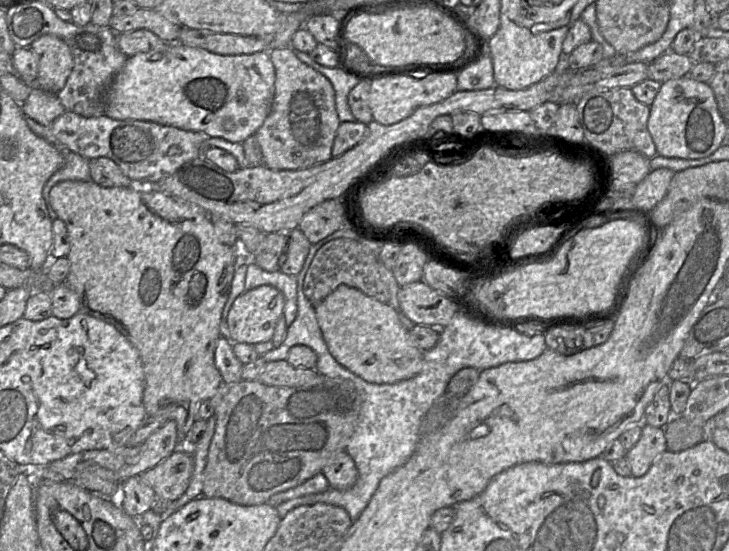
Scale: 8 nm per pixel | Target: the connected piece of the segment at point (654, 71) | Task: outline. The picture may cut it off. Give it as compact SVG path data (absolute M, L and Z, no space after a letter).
M668 51L648 64L648 79L663 83L681 78L687 76L693 65L689 55Z

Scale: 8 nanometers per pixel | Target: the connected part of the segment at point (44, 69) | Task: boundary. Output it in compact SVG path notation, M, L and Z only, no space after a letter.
M42 35L29 46L38 56L38 76L35 86L58 94L70 76L74 61L69 46L59 37Z

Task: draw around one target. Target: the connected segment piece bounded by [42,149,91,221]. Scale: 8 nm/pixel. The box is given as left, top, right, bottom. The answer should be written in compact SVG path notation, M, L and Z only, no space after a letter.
M63 150L64 164L56 171L46 182L43 187L42 195L44 198L45 206L48 211L48 215L52 221L57 218L55 211L53 210L50 199L49 192L51 188L62 181L72 180L72 181L88 181L90 179L90 171L88 166L88 161L79 154L71 152L69 150Z

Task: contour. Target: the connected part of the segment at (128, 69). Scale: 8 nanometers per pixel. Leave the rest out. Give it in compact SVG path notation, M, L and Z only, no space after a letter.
M178 41L166 42L147 52L128 57L108 87L104 115L117 120L155 122L242 143L264 123L272 109L274 93L275 68L267 51L220 55Z

